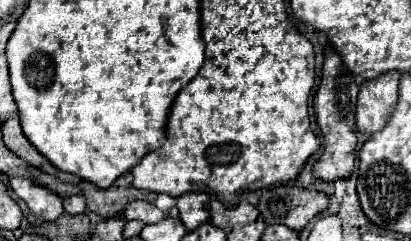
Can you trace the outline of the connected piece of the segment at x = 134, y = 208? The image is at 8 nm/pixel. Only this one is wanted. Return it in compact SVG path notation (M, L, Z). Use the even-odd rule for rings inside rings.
M135 200L135 202L127 204L127 208L125 208L123 214L125 214L127 220L141 220L141 222L145 222L145 224L149 224L149 222L159 222L161 218L167 216L167 212L159 210L157 206L149 204L149 202L143 202L143 200Z

